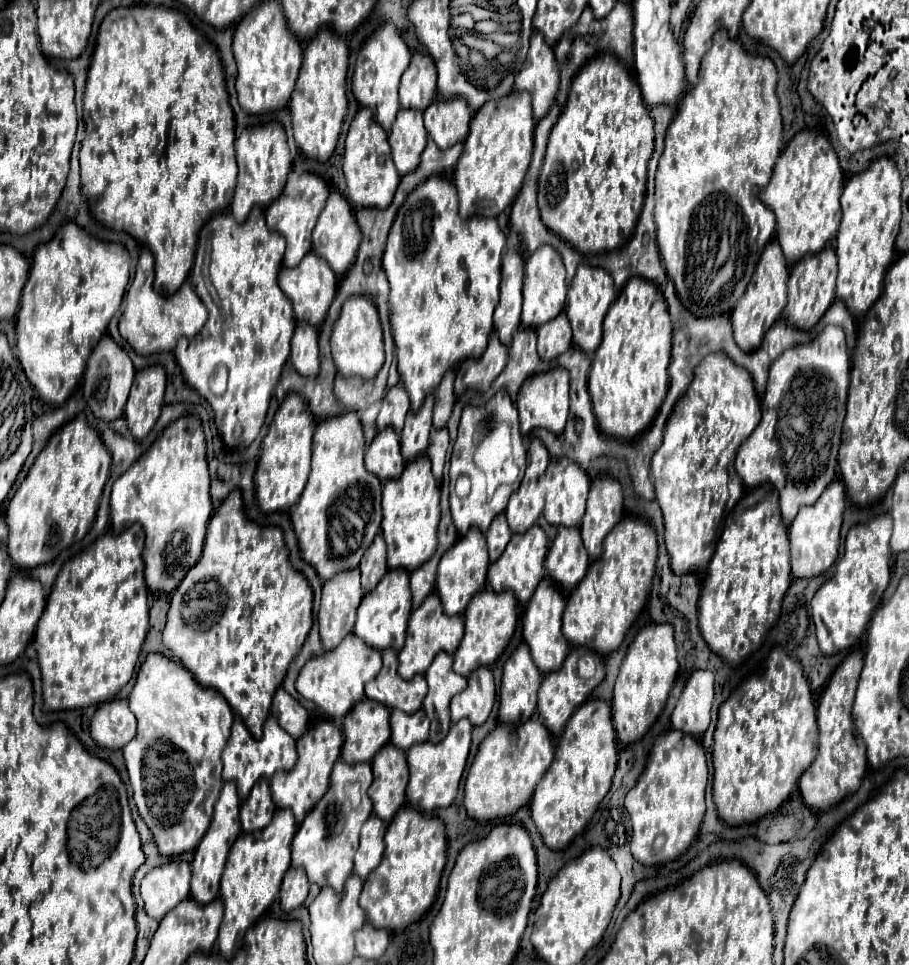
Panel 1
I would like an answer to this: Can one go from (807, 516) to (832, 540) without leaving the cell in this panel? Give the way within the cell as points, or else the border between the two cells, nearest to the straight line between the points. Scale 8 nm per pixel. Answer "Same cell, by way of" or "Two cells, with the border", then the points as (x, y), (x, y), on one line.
Same cell, by way of (829, 544)

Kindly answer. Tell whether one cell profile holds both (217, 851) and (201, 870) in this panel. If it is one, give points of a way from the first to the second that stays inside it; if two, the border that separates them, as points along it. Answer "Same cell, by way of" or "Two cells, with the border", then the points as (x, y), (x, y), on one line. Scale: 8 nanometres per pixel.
Same cell, by way of (209, 848), (205, 867)

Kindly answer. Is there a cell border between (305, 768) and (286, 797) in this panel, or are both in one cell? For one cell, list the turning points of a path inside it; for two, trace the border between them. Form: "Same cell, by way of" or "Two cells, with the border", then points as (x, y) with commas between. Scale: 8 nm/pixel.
Same cell, by way of (286, 795)

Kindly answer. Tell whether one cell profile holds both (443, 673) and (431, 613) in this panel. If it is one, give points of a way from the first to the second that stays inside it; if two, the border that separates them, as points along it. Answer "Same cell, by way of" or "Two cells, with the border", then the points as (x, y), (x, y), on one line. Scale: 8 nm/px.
Two cells, with the border (425, 675), (426, 671), (428, 670), (428, 667), (430, 667), (431, 662), (436, 658), (436, 655), (438, 653), (445, 651), (446, 653), (453, 654)

